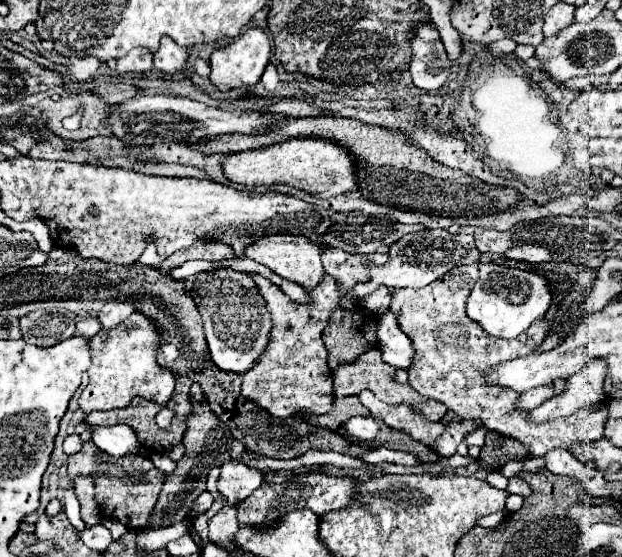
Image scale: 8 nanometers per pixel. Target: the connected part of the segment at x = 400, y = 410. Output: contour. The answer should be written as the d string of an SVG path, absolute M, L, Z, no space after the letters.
M366 389L360 395L362 405L370 411L370 415L374 419L382 419L388 427L406 431L410 437L414 437L416 441L432 447L436 443L436 439L444 433L444 425L442 421L426 421L426 417L422 413L418 413L412 405L408 403L400 403L400 405L388 405L380 399L376 399L376 395Z

